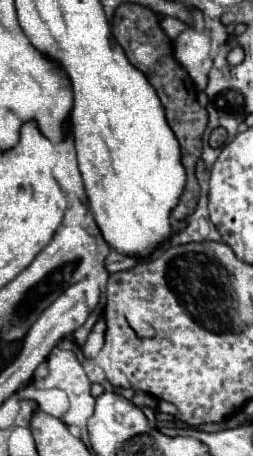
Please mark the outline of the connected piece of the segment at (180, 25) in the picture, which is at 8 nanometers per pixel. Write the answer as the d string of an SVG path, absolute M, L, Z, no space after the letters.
M162 16L160 24L172 40L174 40L182 31L188 28L188 25L169 16Z

